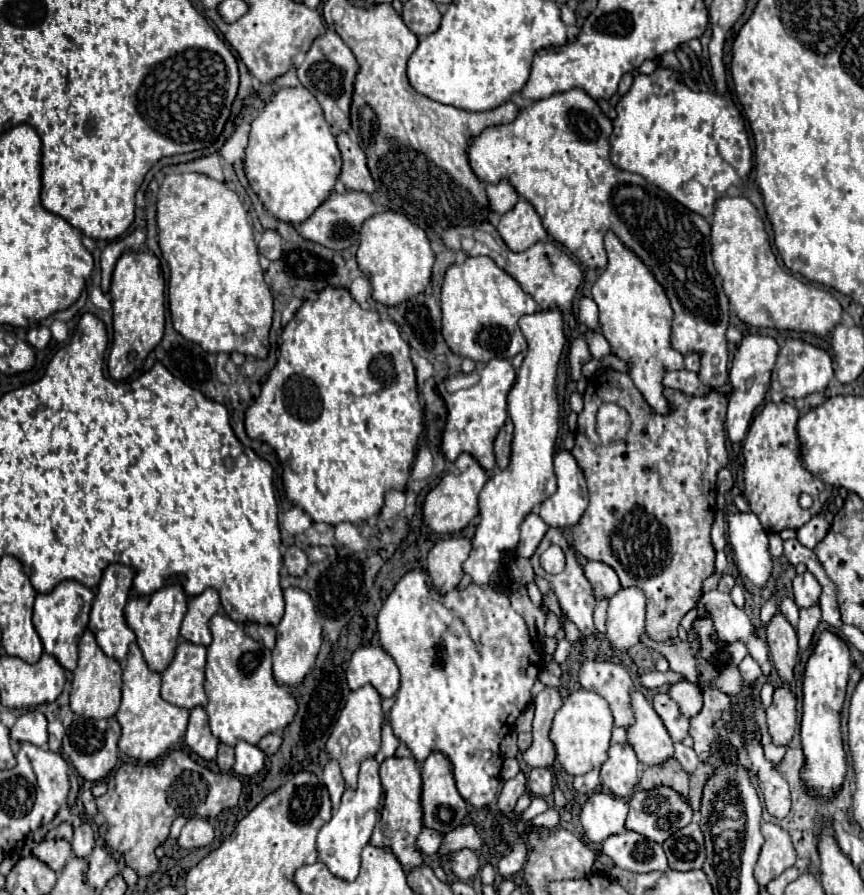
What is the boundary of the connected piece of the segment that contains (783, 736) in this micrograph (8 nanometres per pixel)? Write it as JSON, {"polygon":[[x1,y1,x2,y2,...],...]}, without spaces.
{"polygon":[[787,686,775,690,773,704,765,712,767,712,767,728,771,734,771,742,777,746,787,746,797,726,795,696,789,692]]}

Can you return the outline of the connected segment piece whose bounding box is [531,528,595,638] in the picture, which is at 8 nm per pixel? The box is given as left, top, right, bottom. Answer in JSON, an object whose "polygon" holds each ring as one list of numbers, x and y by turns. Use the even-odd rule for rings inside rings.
{"polygon":[[549,528,549,530,547,530,545,538,541,540,539,548,535,550,535,554,533,554,533,558,531,558,531,566,533,566,533,570,535,570,537,574,541,574,541,576,545,576,545,578,549,580,549,584,551,584,551,588,553,588,553,592,555,592,559,604,561,604,561,610,567,614,567,618,569,618,571,622,577,624,579,632,581,632,585,638,591,638,591,636,595,634,595,626,593,626,593,610,595,610,593,590,591,590,591,584,587,582,587,578,585,578,585,574,583,574,583,568,579,566,579,562,577,562,573,550,569,548,567,540,563,538,561,530,557,530,557,528],[549,544,557,544,557,546,563,550,565,558,567,558,567,566,565,566,565,570,563,570,561,574,557,574,557,576,549,576,549,574,545,574,545,572,541,570,541,566,539,566,539,556,549,548]]}

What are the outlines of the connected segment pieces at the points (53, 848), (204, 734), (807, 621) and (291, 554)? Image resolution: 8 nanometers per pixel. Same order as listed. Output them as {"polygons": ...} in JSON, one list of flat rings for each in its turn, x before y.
{"polygons":[[[43,840,31,850,31,854,59,874,71,858,71,844,65,840]],[[193,708,189,714,189,726,187,726,187,734,185,734,185,744,203,760,215,760,217,756,217,738,211,734,209,730,209,722,205,716,205,710]],[[813,606,813,608,803,608,799,614,801,614,801,618,799,618,799,626,797,626,797,636,799,636,799,648,805,650,813,640,815,628,821,622,821,610,819,610,819,606]],[[297,546,287,548,283,560,285,560,285,568,291,576,305,576,309,562,307,562,307,556,301,548,297,548]]]}

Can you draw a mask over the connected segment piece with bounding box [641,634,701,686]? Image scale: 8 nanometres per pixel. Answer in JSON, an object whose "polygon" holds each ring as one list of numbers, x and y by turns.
{"polygon":[[643,634,643,636,641,636,641,644,643,644,645,648,653,648,653,650,661,652,661,654,669,660,671,670,685,674,685,678,687,678,689,682,693,682,695,686,699,686,697,652,699,652,701,644,699,644,699,638,697,638,697,636,695,636,695,642,681,642,681,640,675,640,675,642,657,644,657,642,649,640,649,638]]}

